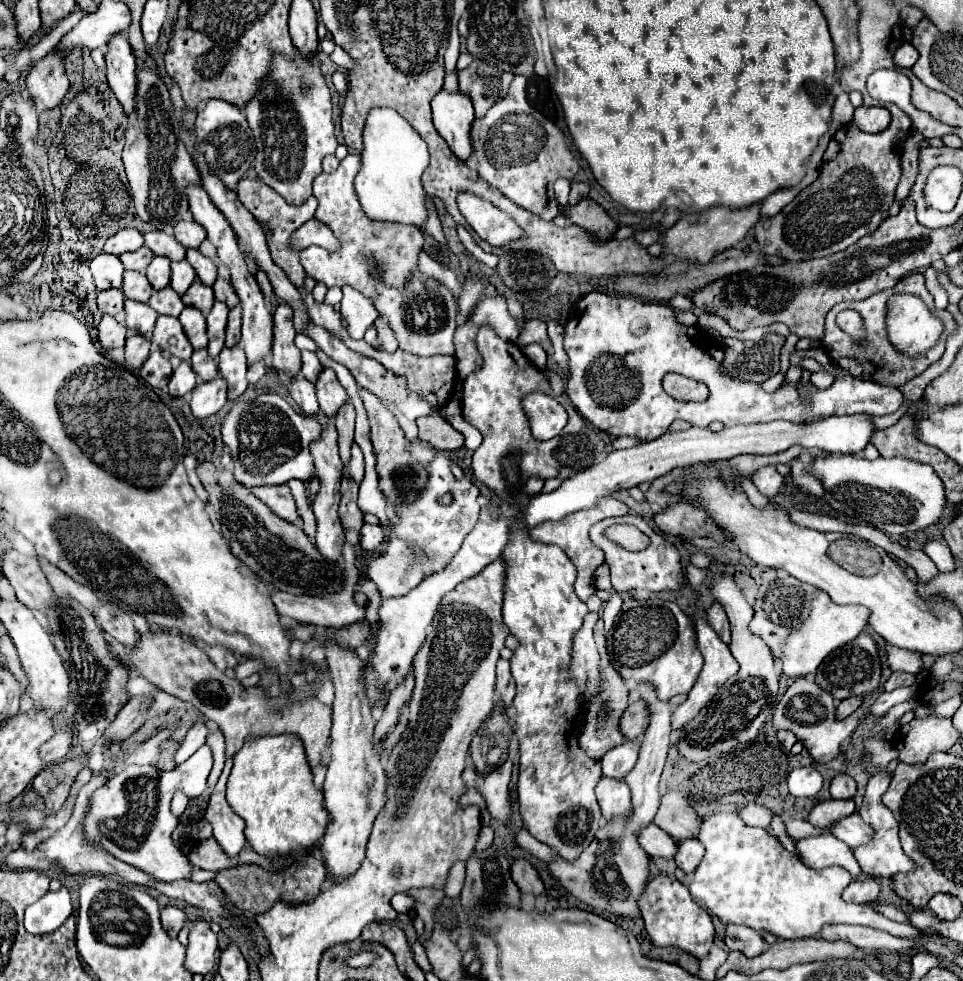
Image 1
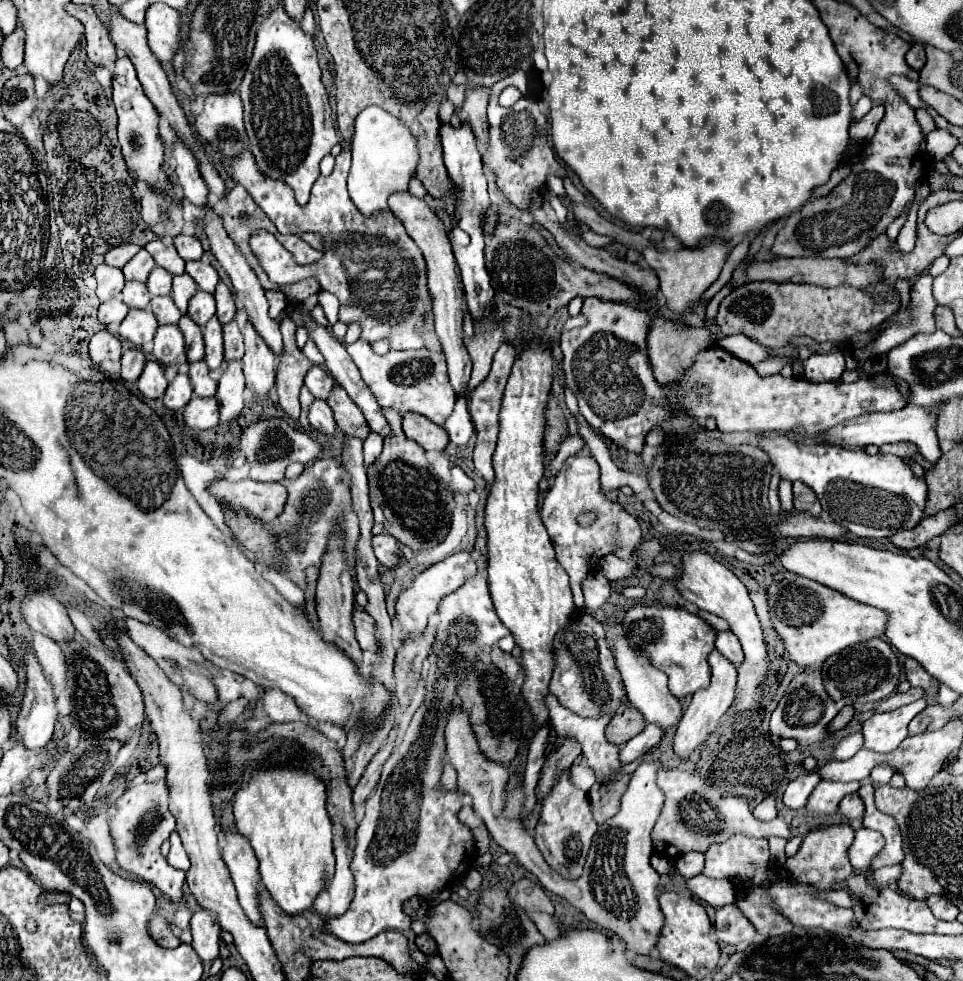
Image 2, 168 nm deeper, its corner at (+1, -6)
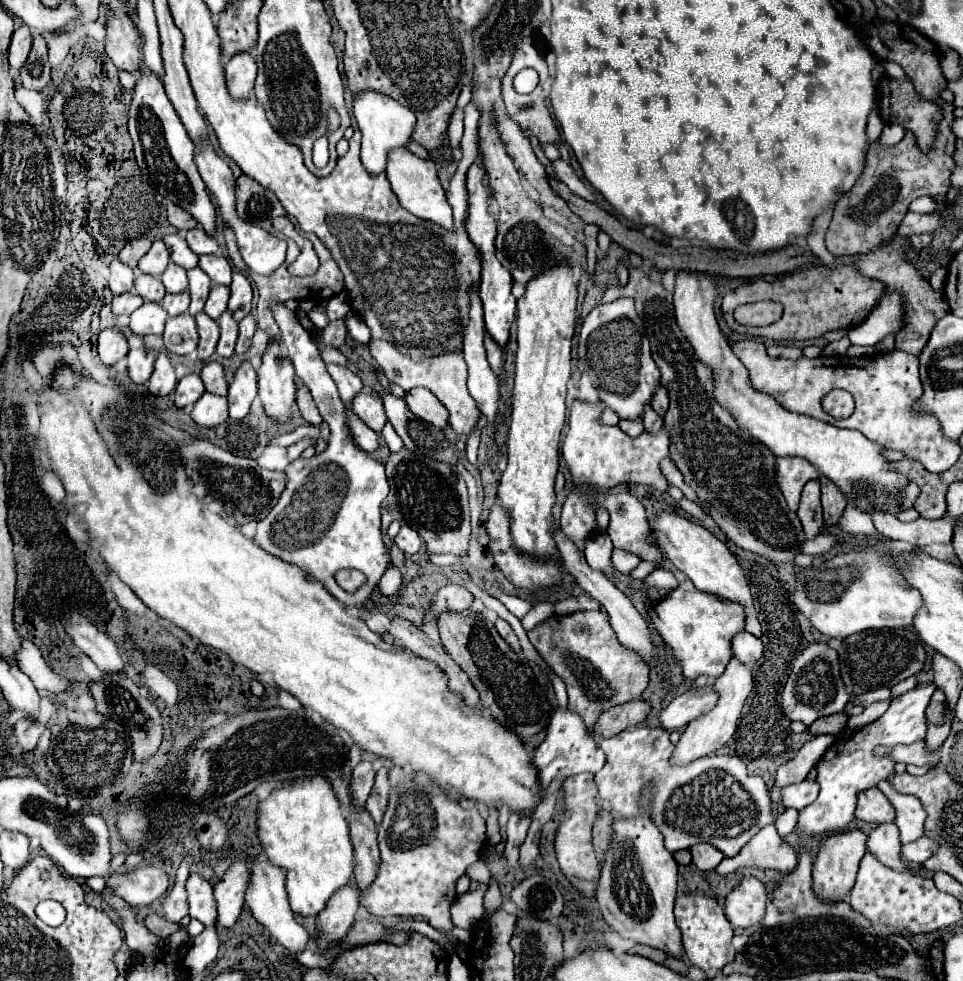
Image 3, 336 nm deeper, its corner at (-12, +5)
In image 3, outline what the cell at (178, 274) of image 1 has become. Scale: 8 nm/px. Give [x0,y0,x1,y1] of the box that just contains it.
[187,267,211,315]

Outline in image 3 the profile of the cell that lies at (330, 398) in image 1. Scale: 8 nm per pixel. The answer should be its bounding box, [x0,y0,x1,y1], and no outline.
[351,387,385,431]

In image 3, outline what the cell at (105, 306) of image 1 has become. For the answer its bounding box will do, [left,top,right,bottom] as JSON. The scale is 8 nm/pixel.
[113,293,143,315]

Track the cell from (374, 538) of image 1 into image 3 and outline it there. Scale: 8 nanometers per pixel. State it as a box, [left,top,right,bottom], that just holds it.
[393,525,421,555]

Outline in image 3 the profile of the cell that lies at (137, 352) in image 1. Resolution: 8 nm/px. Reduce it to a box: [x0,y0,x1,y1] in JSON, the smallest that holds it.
[127,349,155,385]

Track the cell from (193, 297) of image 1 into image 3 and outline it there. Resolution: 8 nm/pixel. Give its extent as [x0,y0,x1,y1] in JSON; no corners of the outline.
[203,285,229,319]

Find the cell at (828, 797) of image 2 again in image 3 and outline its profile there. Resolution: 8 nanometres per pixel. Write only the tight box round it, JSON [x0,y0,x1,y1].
[799,685,935,835]

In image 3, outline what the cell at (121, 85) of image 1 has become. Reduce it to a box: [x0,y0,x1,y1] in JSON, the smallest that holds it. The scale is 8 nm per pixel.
[129,65,215,235]

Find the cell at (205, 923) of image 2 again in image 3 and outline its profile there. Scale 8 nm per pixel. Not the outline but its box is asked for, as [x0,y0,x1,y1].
[215,861,251,929]

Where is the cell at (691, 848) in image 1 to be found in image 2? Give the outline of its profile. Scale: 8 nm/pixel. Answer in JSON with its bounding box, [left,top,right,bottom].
[676,852,704,878]

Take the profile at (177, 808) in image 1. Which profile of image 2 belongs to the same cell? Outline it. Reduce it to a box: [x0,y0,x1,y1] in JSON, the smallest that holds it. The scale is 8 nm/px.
[168,832,190,870]

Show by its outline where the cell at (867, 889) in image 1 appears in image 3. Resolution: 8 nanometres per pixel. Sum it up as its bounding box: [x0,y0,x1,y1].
[901,839,937,865]

